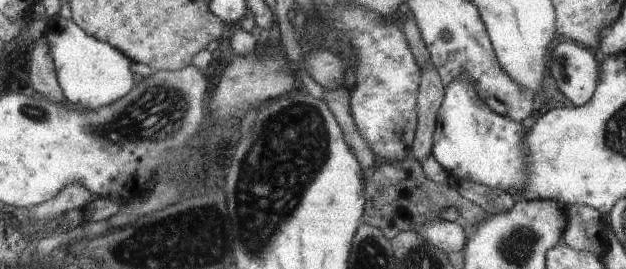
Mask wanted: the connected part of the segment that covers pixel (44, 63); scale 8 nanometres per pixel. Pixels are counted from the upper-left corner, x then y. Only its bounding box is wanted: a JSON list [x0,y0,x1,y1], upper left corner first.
[29,40,70,105]

